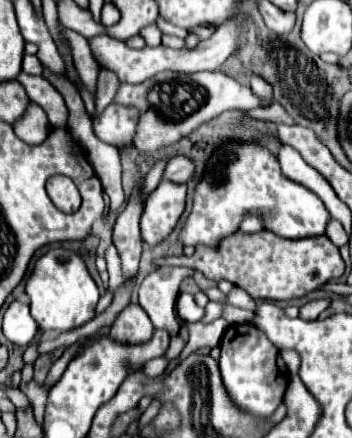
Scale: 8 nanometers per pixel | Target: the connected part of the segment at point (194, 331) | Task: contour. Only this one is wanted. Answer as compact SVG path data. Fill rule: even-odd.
M220 317L220 319L212 321L212 323L198 321L198 323L190 323L186 327L188 327L190 339L188 339L182 355L178 357L179 363L186 359L190 353L194 353L194 351L198 351L202 347L210 347L212 349L212 347L220 345L220 339L222 339L224 331L228 329L228 321Z

